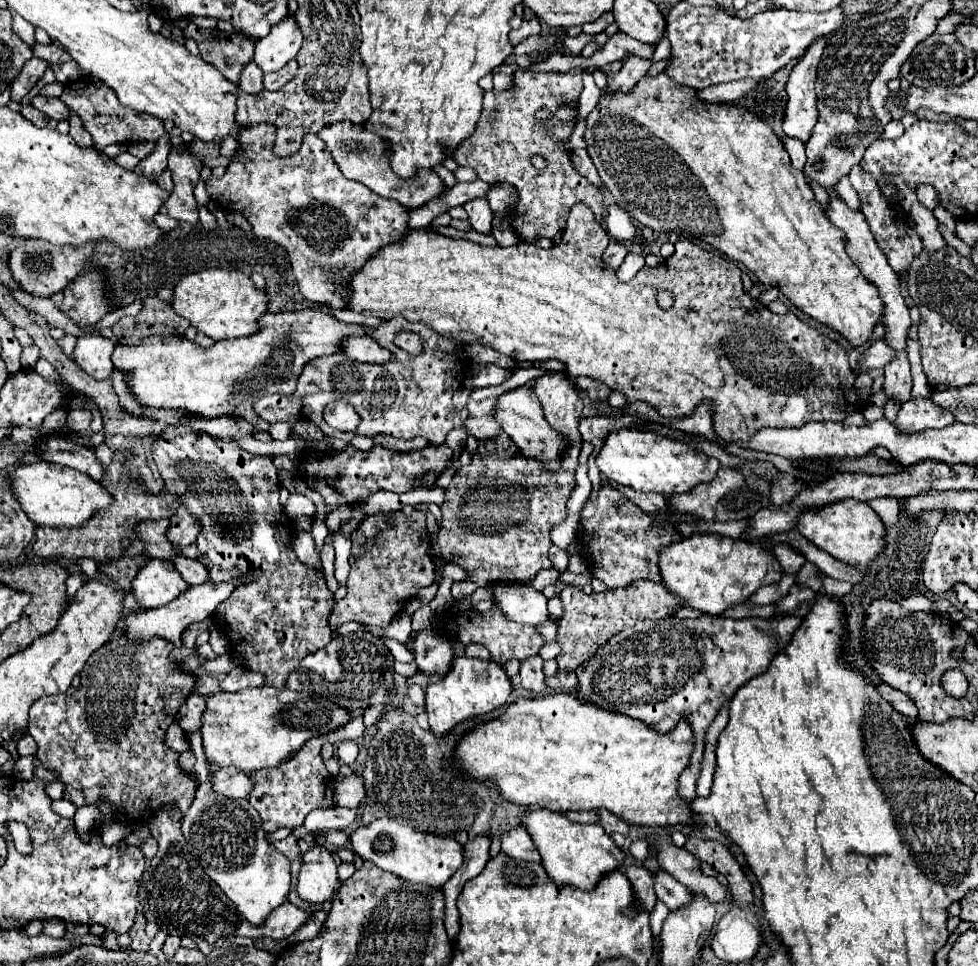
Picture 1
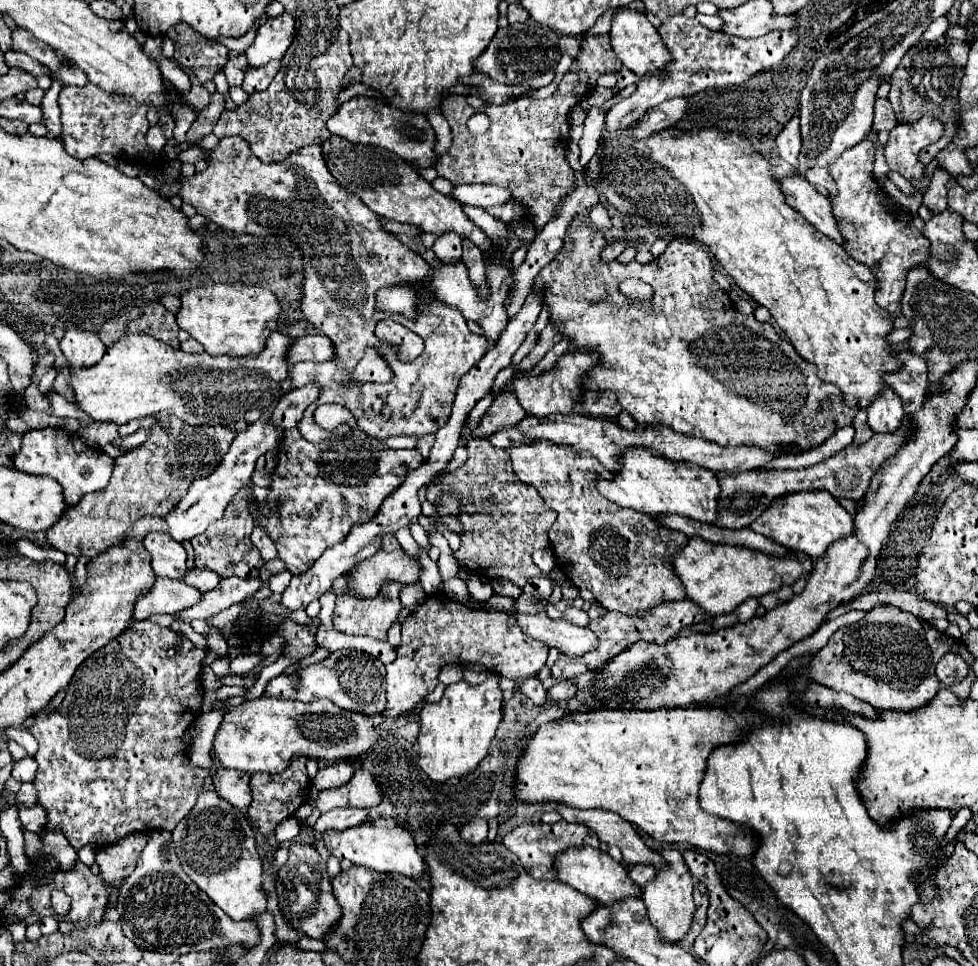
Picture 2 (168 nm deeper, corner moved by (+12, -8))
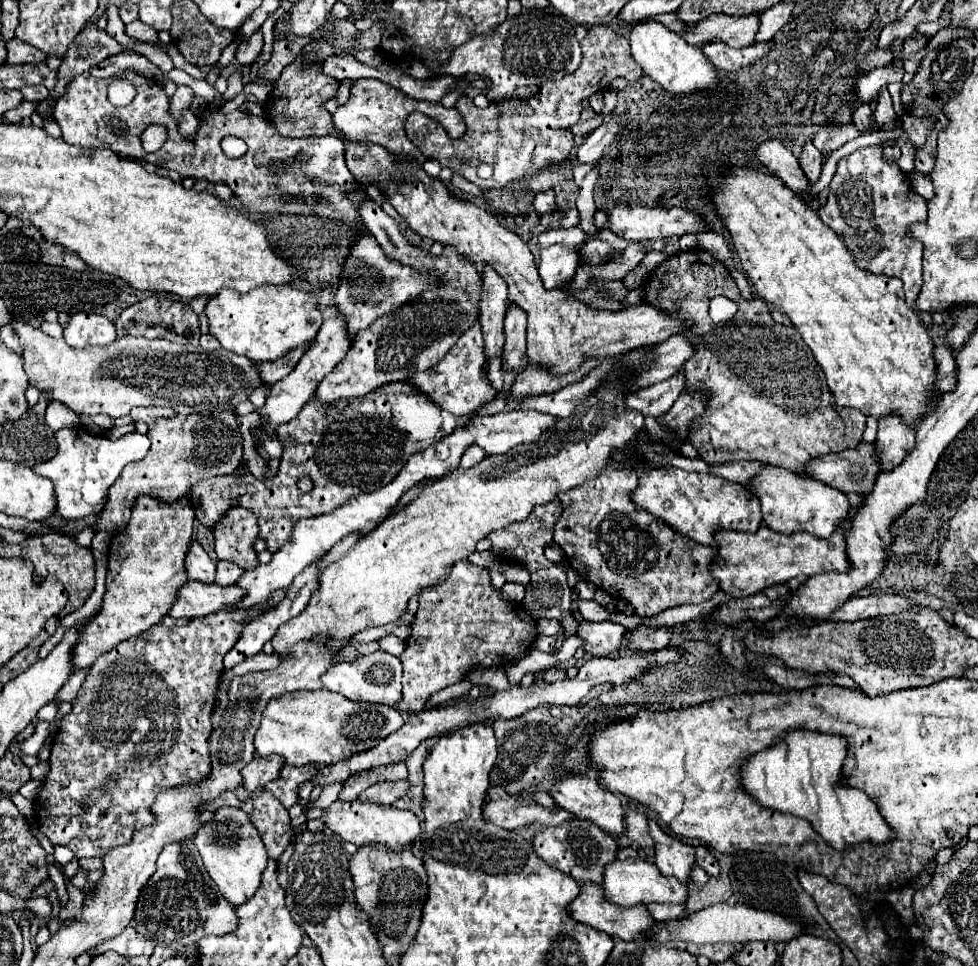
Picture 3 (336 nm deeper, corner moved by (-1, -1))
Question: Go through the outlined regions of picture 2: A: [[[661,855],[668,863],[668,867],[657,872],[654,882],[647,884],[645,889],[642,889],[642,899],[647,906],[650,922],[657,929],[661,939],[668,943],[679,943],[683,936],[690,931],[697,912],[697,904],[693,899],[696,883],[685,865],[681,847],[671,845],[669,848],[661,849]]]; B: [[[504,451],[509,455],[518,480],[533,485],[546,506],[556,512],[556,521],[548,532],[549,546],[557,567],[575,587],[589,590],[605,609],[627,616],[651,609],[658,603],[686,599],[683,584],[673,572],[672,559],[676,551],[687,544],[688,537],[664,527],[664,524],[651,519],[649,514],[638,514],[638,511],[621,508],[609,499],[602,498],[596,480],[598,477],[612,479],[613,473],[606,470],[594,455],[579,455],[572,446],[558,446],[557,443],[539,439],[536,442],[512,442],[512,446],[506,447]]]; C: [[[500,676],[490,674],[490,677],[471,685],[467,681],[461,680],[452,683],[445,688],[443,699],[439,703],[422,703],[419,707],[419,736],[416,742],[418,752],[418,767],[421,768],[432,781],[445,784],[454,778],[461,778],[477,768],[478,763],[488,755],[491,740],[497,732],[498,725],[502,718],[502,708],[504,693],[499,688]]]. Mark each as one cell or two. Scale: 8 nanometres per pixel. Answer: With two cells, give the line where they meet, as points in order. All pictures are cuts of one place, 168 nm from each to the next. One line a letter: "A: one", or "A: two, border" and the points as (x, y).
A: one
B: one
C: one

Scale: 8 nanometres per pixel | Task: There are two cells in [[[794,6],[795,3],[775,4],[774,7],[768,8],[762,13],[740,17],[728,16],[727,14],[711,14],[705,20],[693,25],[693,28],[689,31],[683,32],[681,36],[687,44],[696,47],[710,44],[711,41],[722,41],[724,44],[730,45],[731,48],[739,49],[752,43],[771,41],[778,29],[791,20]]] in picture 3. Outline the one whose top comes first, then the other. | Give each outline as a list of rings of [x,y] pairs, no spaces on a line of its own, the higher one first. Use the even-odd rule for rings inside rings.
[[[795,3],[775,4],[774,7],[759,13],[759,27],[757,36],[754,37],[754,43],[771,41],[778,29],[791,20],[794,6]]]
[[[711,14],[705,20],[693,25],[689,31],[681,34],[687,44],[702,47],[711,41],[722,41],[731,48],[743,48],[754,43],[759,27],[759,14],[748,16],[728,16]]]

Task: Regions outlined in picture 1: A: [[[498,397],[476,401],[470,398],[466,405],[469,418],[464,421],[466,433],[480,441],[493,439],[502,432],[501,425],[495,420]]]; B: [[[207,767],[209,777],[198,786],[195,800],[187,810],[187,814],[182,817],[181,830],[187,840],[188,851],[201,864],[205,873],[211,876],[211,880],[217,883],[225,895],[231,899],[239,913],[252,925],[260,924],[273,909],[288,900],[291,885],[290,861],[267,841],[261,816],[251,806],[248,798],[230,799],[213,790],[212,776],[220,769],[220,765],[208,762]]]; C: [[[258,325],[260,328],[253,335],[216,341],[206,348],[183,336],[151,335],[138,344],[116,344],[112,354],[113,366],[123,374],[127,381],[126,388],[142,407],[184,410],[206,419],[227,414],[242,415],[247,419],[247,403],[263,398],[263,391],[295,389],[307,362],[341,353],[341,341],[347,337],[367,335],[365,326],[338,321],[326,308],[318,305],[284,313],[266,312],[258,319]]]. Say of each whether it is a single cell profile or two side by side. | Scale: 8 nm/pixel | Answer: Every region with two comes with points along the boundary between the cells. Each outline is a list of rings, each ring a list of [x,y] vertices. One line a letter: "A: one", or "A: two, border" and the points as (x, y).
A: one
B: one
C: one

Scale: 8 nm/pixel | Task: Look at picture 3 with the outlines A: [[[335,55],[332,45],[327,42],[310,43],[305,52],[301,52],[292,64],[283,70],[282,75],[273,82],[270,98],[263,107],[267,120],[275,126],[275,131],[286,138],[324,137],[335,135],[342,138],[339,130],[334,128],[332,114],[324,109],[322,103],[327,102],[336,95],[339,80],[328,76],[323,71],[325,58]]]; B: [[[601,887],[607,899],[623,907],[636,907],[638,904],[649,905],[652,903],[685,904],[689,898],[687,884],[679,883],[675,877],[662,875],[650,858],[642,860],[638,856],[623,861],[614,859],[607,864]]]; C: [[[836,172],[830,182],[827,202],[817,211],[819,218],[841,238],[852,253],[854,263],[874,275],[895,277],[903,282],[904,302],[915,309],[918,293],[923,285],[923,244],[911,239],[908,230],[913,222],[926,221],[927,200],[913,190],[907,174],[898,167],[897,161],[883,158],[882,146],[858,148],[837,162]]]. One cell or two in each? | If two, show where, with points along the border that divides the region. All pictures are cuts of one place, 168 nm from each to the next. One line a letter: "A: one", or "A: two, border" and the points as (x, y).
A: one
B: one
C: one

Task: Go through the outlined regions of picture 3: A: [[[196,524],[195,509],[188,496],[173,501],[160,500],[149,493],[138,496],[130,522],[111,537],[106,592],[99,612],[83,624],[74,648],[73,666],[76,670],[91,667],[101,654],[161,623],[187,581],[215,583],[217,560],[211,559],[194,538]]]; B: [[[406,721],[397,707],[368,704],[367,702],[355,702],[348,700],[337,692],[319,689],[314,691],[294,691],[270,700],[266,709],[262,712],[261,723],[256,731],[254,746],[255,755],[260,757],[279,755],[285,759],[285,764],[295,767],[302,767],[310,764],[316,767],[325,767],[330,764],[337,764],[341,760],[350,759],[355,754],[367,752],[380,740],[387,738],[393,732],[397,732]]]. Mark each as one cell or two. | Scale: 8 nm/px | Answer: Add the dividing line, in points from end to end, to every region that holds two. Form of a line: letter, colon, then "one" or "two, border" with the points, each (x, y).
A: two, border (194, 538), (184, 559), (185, 572), (189, 579)
B: one

